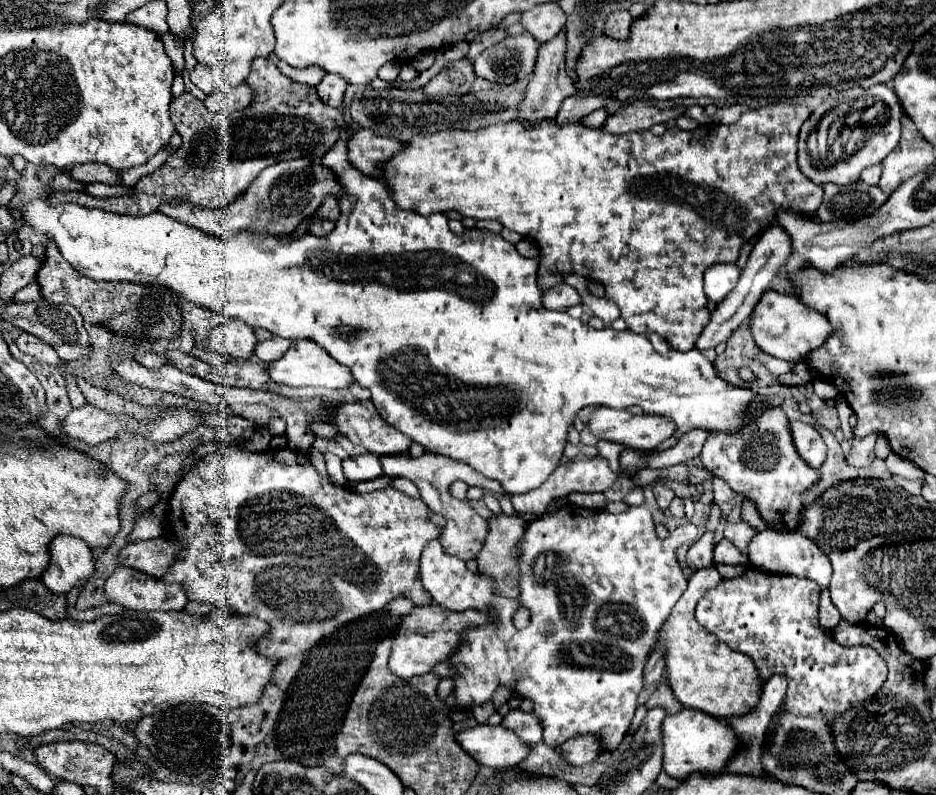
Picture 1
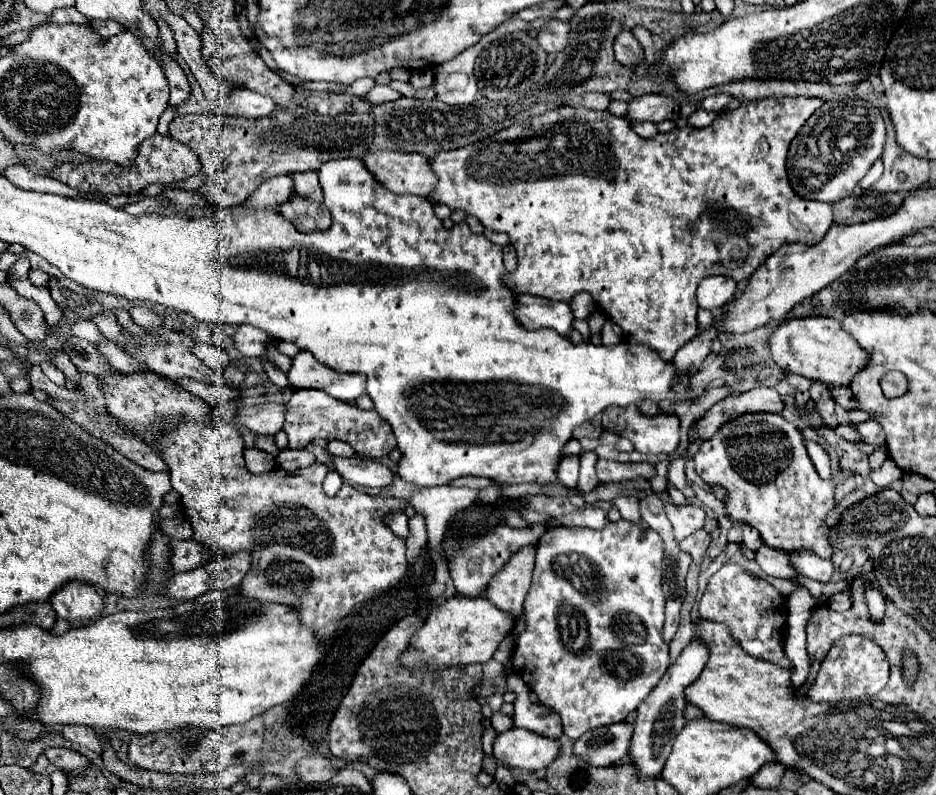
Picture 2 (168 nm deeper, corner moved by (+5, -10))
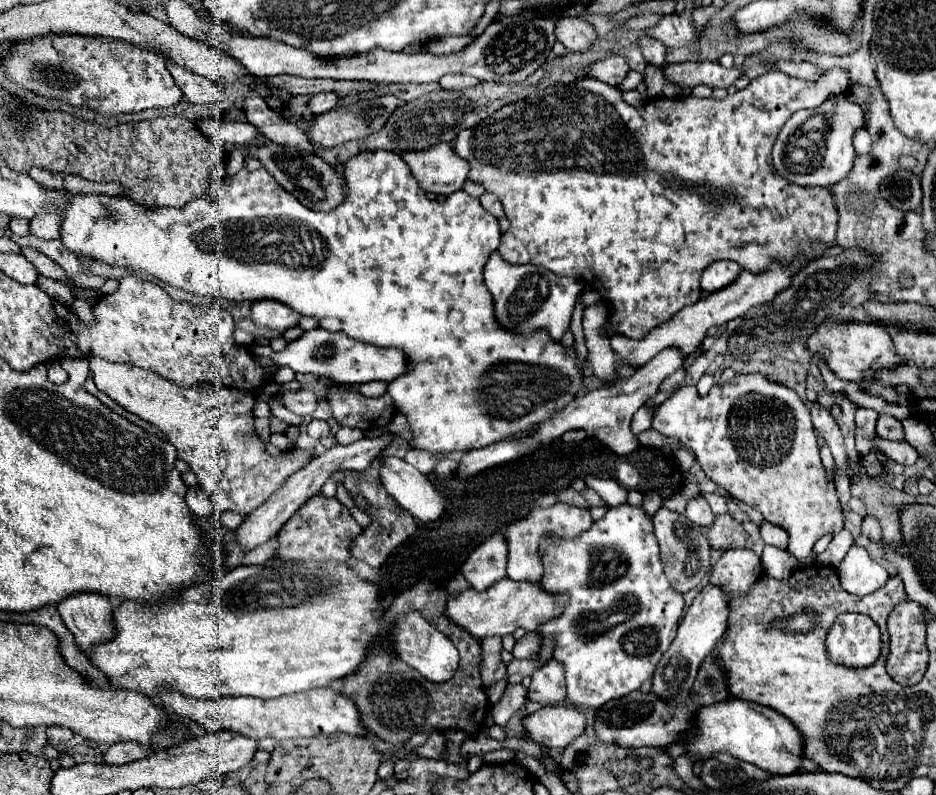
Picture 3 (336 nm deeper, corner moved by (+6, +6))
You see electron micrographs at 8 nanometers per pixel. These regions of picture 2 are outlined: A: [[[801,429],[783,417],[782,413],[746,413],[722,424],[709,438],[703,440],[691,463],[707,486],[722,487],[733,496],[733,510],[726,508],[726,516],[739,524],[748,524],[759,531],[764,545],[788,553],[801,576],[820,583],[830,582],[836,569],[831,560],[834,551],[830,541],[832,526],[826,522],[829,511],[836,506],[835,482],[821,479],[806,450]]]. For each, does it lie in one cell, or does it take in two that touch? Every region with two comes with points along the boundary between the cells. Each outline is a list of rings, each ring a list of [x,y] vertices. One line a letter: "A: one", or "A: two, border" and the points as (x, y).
A: two, border (788, 553), (790, 551), (809, 550), (820, 557), (830, 559)

